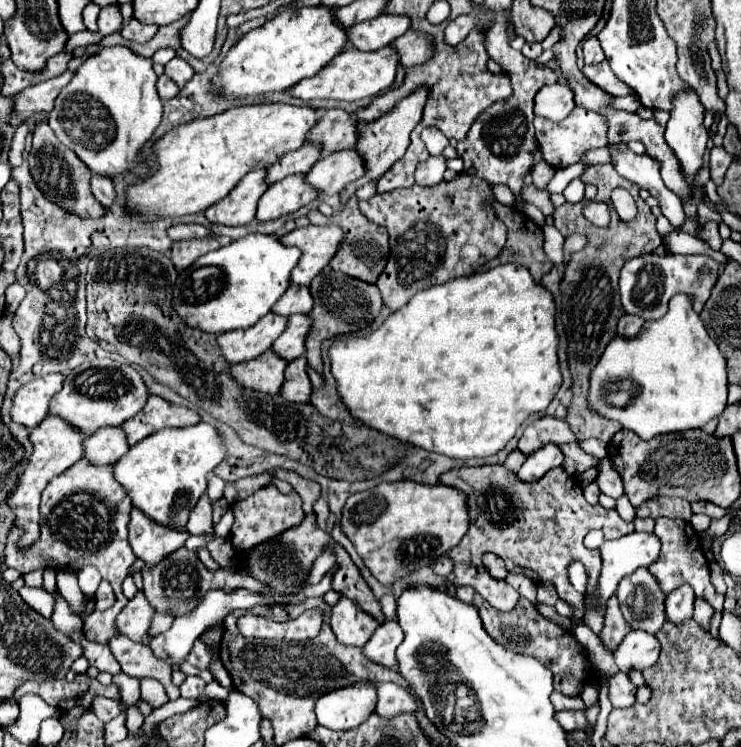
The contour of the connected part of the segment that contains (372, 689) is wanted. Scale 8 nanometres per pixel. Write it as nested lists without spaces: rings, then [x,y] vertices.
[[[349,684],[335,692],[327,692],[316,700],[318,724],[329,730],[351,730],[363,724],[375,710],[377,684]]]

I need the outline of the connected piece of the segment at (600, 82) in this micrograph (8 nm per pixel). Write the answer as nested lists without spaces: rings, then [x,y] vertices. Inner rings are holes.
[[[607,58],[601,64],[591,64],[583,68],[583,74],[601,90],[605,90],[611,96],[627,96],[631,94],[631,88],[627,88],[627,84],[623,84],[611,70],[611,66],[607,64]]]

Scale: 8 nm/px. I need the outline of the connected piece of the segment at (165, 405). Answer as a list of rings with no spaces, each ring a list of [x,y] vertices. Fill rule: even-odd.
[[[149,396],[145,408],[127,420],[123,424],[123,430],[129,438],[129,444],[137,444],[139,440],[163,430],[165,426],[177,428],[177,426],[193,426],[199,422],[201,416],[195,410],[167,402],[161,396]]]

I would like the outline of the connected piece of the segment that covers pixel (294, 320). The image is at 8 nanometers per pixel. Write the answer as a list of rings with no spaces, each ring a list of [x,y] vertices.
[[[295,314],[289,316],[287,330],[275,340],[275,352],[285,358],[287,362],[305,354],[305,340],[307,332],[311,330],[311,316],[309,314]]]

